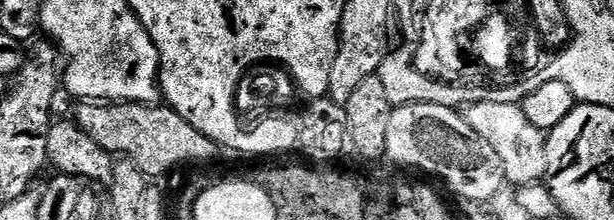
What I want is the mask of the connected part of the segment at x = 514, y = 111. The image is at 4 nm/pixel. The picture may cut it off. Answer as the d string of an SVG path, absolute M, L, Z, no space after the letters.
M472 104L465 108L464 118L467 125L488 145L488 149L500 157L506 174L505 182L514 183L515 188L537 182L546 176L546 135L536 129L524 117L519 104Z

